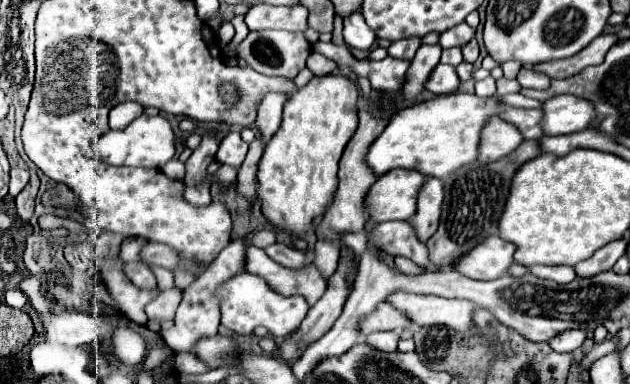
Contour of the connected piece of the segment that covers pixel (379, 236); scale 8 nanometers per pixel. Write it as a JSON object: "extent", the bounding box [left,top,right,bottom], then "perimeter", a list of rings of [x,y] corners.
{"extent":[372,221,436,271],"perimeter":[[[408,221],[378,223],[376,231],[372,231],[372,243],[376,243],[378,249],[382,249],[394,257],[402,255],[402,257],[412,259],[420,267],[426,267],[428,271],[436,271],[436,267],[432,267],[432,263],[428,263],[426,245],[416,239]]]}

